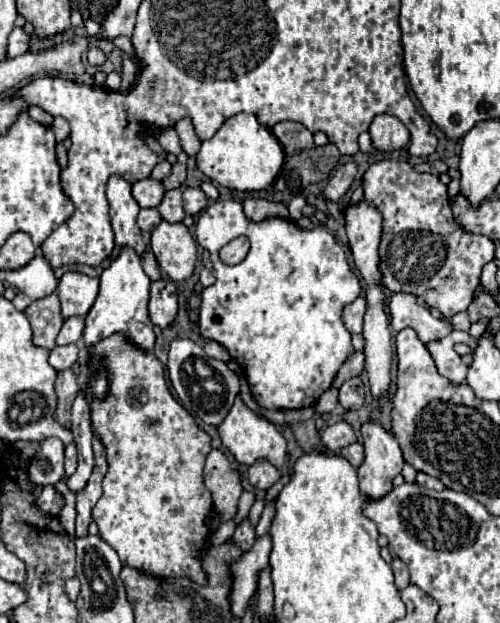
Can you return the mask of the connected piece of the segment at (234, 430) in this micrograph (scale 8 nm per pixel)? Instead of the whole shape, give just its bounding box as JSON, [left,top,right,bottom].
[217,394,287,468]

